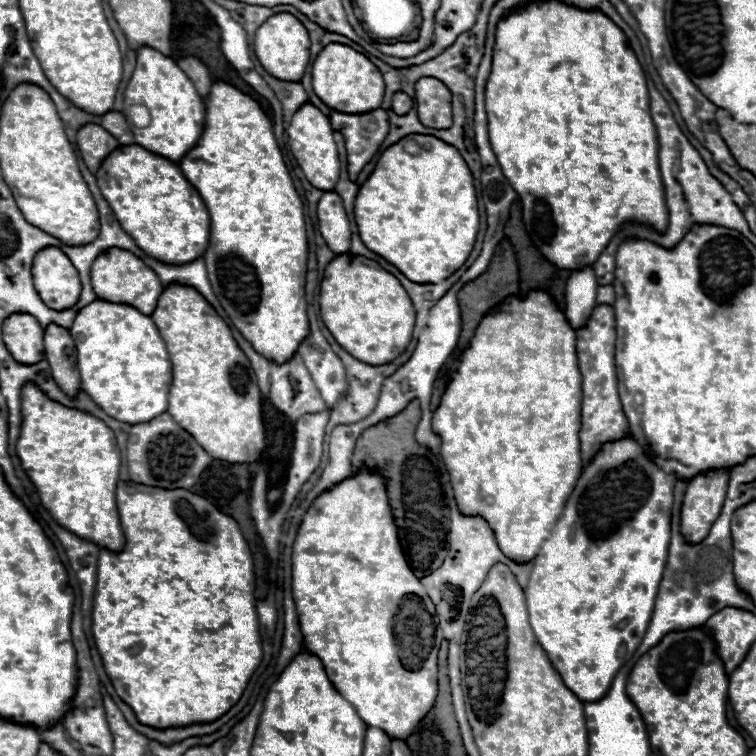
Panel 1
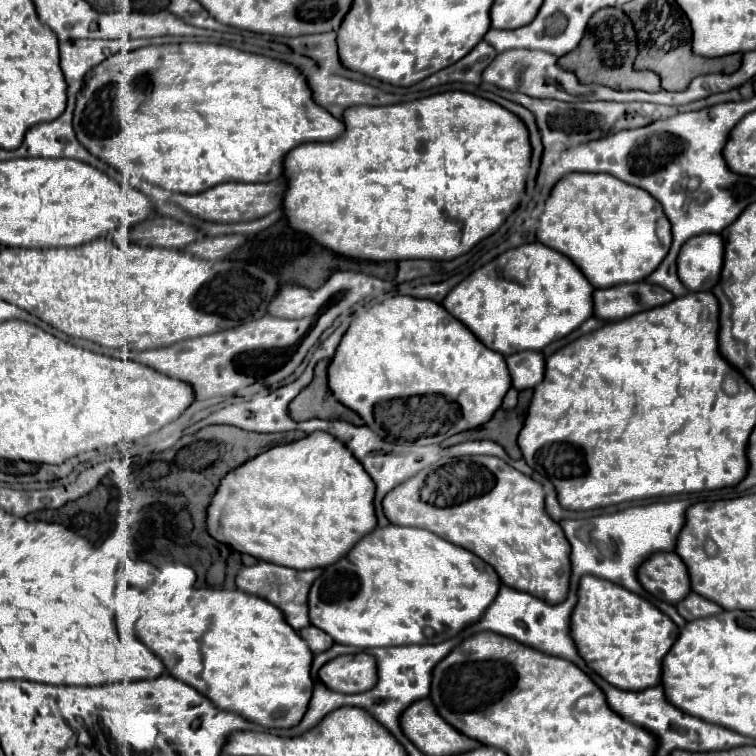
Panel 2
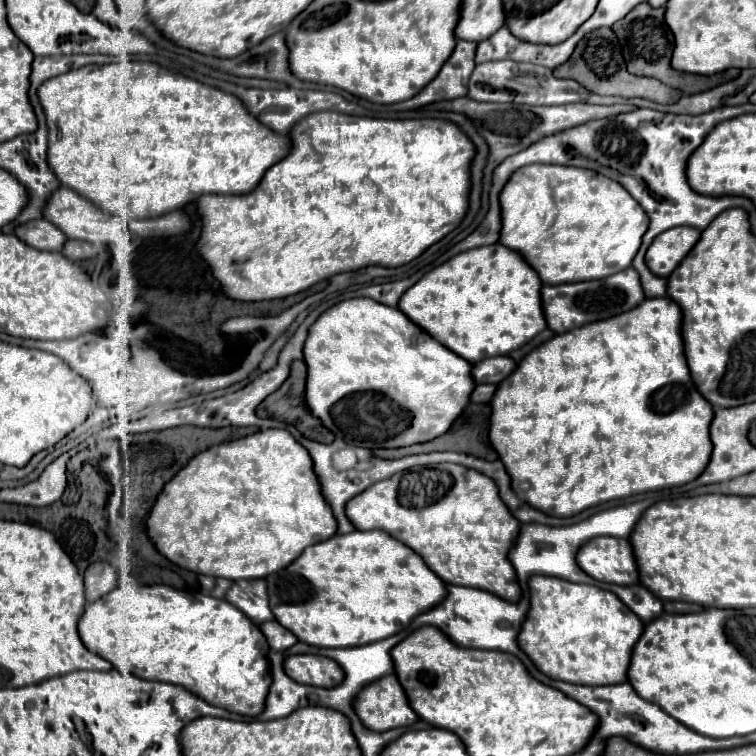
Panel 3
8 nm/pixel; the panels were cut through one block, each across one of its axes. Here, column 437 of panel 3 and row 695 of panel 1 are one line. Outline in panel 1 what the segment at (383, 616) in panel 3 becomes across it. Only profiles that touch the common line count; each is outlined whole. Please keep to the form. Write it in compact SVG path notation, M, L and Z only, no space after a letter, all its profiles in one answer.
M632 436L606 444L582 470L568 504L534 558L526 588L528 622L568 690L582 702L602 700L616 672L634 656L650 624L668 558L674 480L644 454Z

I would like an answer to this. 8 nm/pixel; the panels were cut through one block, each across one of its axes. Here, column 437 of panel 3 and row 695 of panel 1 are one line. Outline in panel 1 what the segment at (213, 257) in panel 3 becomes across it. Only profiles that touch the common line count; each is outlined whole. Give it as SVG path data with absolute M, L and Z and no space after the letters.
M118 482L116 502L118 502L120 524L126 536L126 546L118 554L110 550L100 550L98 580L96 580L94 606L92 606L92 634L96 640L96 648L102 656L106 674L110 676L116 694L134 710L136 718L142 724L148 724L158 730L166 730L166 728L182 728L190 724L208 724L212 720L218 720L240 700L252 674L262 662L262 638L260 638L260 624L256 616L256 598L254 598L254 588L256 588L254 560L240 532L240 526L234 518L218 512L206 498L196 496L188 490L160 490L160 488L148 488L144 484Z

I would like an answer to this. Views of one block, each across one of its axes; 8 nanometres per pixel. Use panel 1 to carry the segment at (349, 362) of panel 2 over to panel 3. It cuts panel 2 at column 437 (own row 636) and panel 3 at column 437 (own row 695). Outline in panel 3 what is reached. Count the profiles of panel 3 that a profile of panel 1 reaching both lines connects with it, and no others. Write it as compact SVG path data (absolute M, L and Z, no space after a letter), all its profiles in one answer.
M352 298L328 308L310 328L304 360L308 364L308 408L336 438L360 448L400 448L446 434L470 404L476 388L468 360L428 336L398 308L372 298Z

